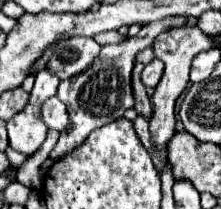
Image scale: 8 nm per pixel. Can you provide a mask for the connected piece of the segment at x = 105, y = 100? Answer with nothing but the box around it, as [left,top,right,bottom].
[50,16,184,162]

